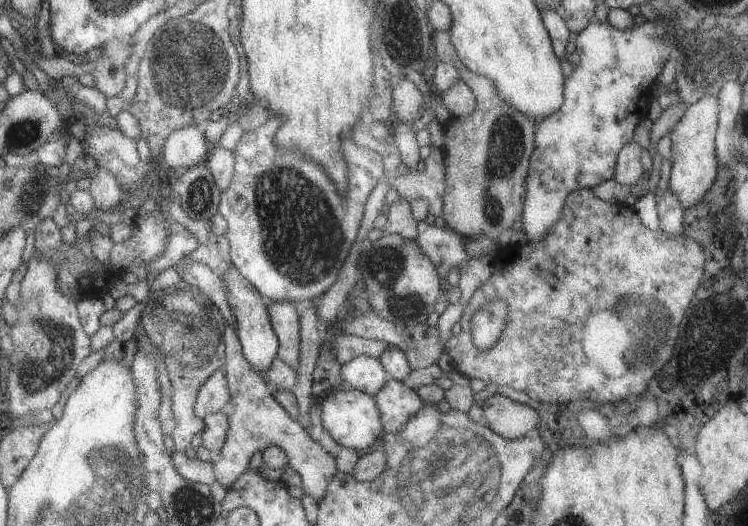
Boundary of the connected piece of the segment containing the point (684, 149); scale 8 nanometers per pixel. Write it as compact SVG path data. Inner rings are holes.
M705 96L699 102L687 106L683 116L677 120L673 130L669 132L671 140L671 168L669 168L669 188L675 192L681 208L689 208L707 194L711 182L717 176L717 158L715 158L715 134L717 134L717 120L719 120L719 106L721 98Z

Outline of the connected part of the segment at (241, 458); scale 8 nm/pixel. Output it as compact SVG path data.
M225 324L223 328L223 344L225 344L225 362L223 362L223 376L227 382L229 392L229 416L227 416L227 438L223 442L223 448L219 450L219 458L213 462L213 478L219 486L225 490L233 484L233 480L249 468L249 462L255 452L263 452L267 446L277 446L287 456L287 466L293 468L301 476L301 490L305 496L311 496L315 504L325 494L327 482L337 472L335 458L331 458L317 442L313 442L305 430L297 424L297 420L291 420L289 414L277 404L277 400L267 390L263 378L251 370L247 360L243 358L241 346L237 342L235 330Z

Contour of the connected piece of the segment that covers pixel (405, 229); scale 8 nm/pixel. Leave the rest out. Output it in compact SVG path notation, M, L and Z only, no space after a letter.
M399 198L389 208L385 208L385 224L381 228L381 234L399 234L405 240L415 240L417 236L417 222L411 218L411 208L405 198Z

